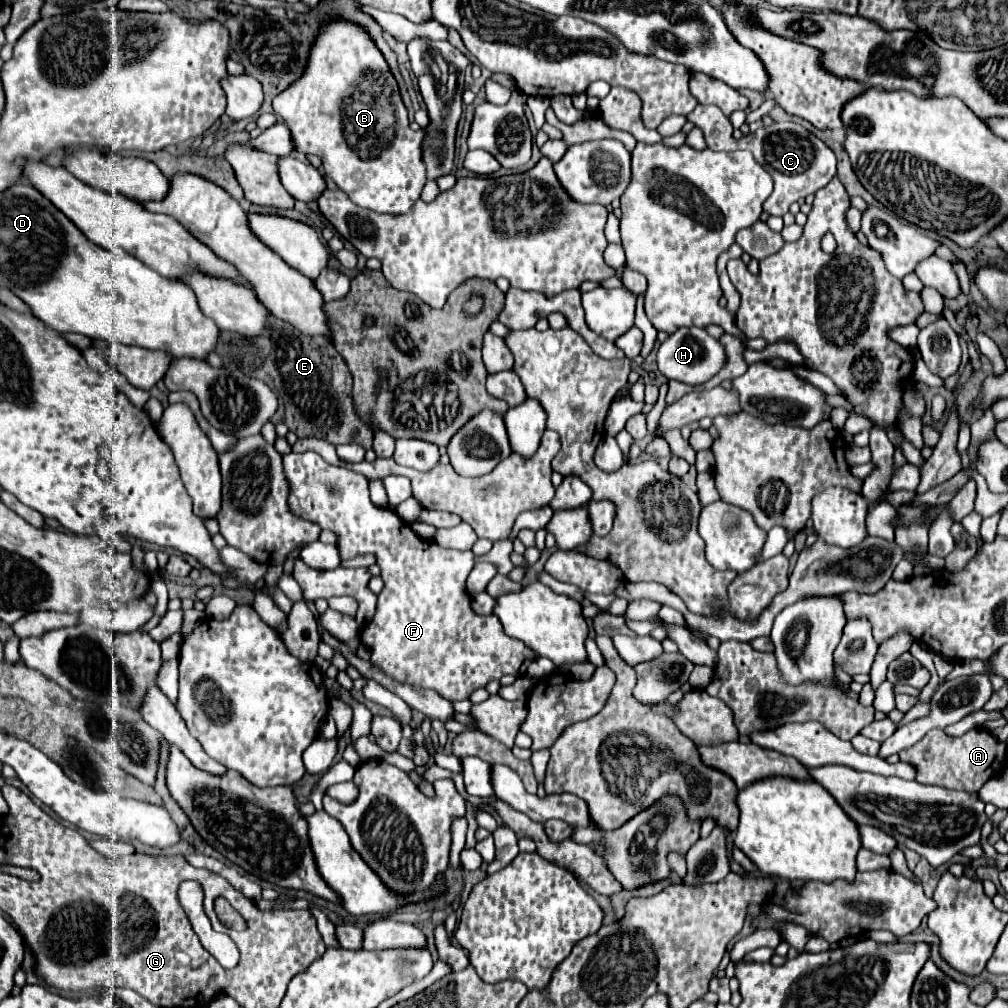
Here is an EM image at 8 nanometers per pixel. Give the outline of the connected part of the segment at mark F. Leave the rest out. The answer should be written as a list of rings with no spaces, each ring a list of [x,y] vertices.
[[[286,453],[282,455],[284,475],[290,485],[288,507],[300,517],[318,523],[322,529],[330,529],[336,535],[336,545],[342,559],[358,557],[362,553],[374,553],[376,565],[382,569],[384,589],[378,593],[378,605],[372,621],[360,631],[360,641],[370,649],[372,667],[380,669],[396,683],[408,683],[422,689],[432,689],[444,699],[470,699],[470,695],[486,687],[488,681],[502,675],[522,677],[528,665],[536,659],[536,653],[524,643],[508,637],[502,631],[496,615],[478,615],[470,605],[466,591],[466,577],[472,569],[472,551],[444,549],[434,541],[418,537],[412,527],[390,511],[376,507],[368,495],[368,479],[360,473],[344,467],[328,465],[318,453]]]

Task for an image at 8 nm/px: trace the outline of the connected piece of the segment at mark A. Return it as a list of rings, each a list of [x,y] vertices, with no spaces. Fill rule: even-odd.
[[[932,729],[916,745],[900,751],[900,761],[916,763],[918,769],[916,779],[924,785],[942,785],[950,789],[978,791],[988,781],[988,777],[1000,771],[1000,765],[1006,763],[1006,745],[994,739],[984,729],[970,729],[962,737],[950,737],[942,729]]]

